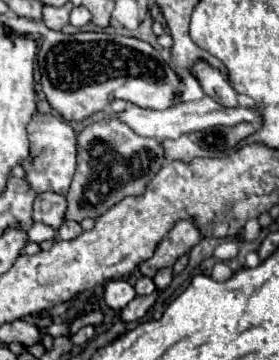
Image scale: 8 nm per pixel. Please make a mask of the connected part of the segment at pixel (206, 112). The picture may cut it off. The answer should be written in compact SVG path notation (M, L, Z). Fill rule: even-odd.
M204 96L198 102L180 102L166 110L150 110L150 108L132 106L128 110L116 114L116 118L122 120L124 124L128 124L136 134L156 138L160 142L166 138L180 138L182 134L190 134L190 132L198 132L198 130L206 130L206 128L214 128L214 126L234 126L238 122L260 122L260 114L256 110L248 110L248 108L240 108L240 106L226 108L218 102L214 102L210 96Z

